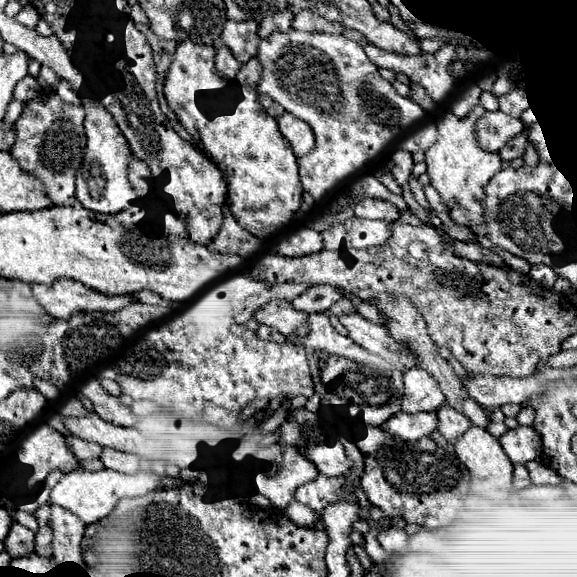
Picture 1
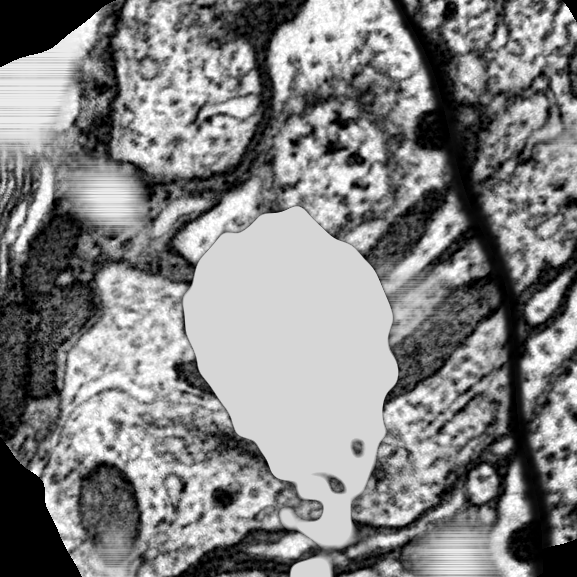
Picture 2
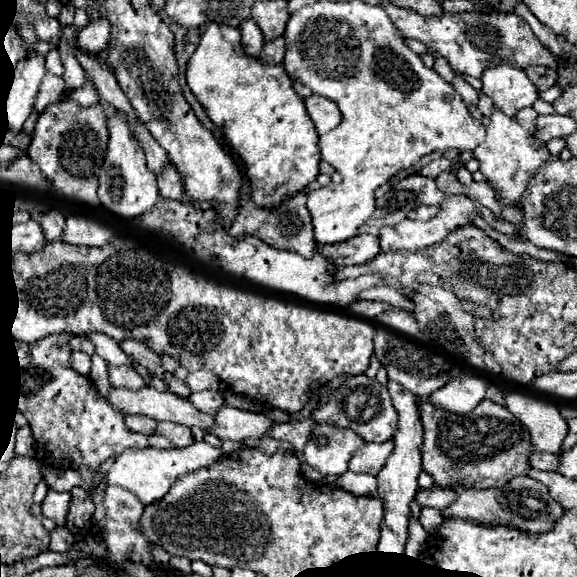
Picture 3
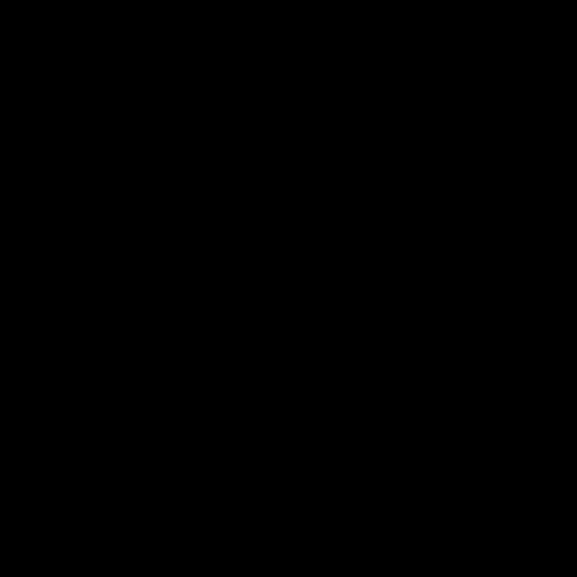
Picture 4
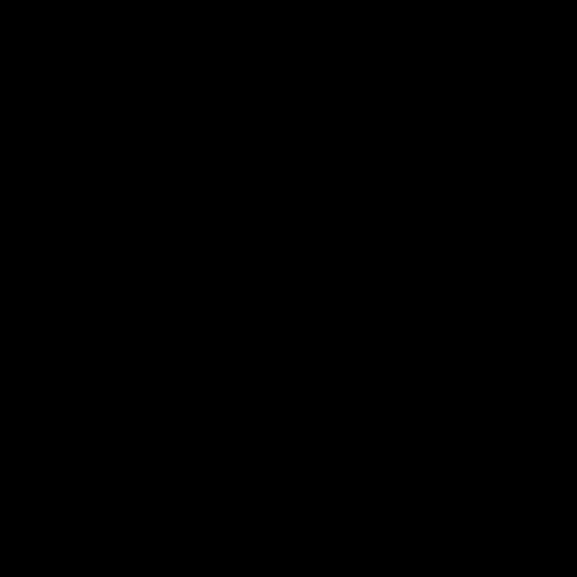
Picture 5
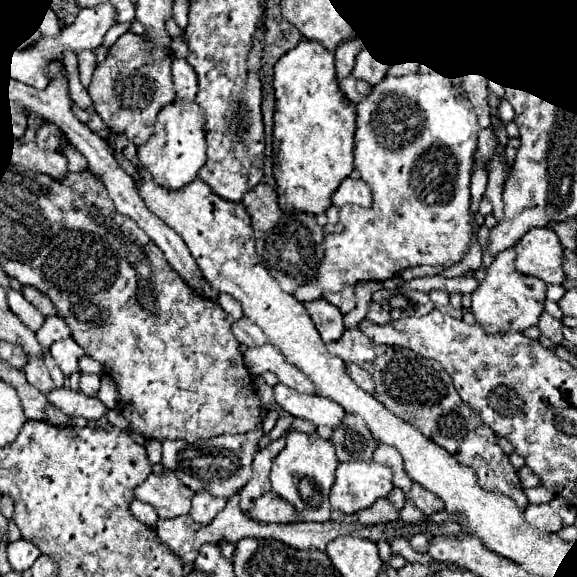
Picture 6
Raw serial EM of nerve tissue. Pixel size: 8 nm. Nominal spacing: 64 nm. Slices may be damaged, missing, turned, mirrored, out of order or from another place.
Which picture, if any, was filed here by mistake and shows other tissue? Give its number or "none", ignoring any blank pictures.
2

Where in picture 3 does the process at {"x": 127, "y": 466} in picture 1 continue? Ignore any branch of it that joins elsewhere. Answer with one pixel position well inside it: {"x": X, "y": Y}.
{"x": 182, "y": 435}

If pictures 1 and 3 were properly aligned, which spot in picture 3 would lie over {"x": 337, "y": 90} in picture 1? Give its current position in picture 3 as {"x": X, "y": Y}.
{"x": 361, "y": 62}

